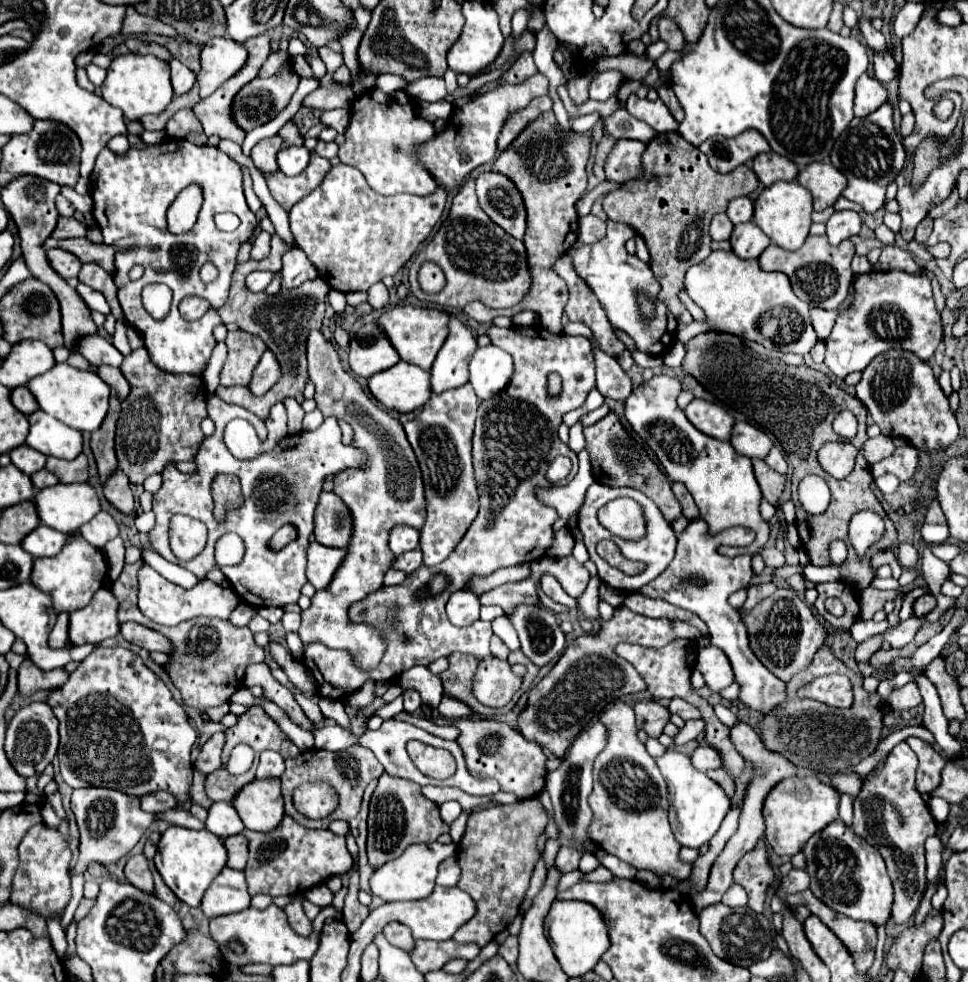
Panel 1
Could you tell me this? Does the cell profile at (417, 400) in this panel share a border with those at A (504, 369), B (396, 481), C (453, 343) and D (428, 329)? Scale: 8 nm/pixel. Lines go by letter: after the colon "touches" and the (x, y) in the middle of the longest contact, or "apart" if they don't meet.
A: apart
B: touches (379, 405)
C: touches (429, 383)
D: touches (415, 364)

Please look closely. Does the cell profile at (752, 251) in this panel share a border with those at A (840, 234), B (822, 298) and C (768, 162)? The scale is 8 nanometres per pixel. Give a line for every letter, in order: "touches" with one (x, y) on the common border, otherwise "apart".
A: apart
B: touches (763, 250)
C: apart

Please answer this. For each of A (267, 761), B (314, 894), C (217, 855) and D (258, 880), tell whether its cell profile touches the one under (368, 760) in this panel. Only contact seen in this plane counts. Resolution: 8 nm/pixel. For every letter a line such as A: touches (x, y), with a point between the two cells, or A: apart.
A: touches (284, 767)
B: apart
C: apart
D: touches (303, 825)

